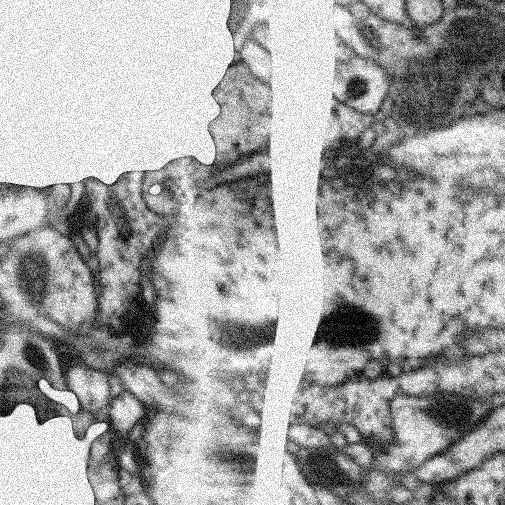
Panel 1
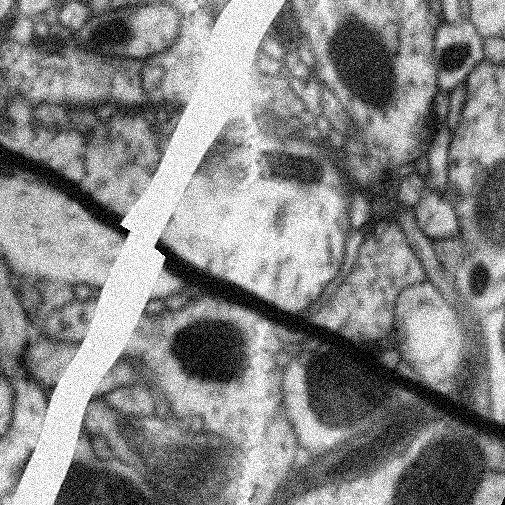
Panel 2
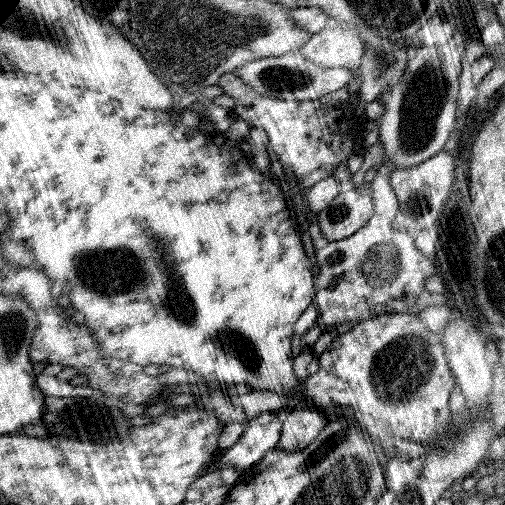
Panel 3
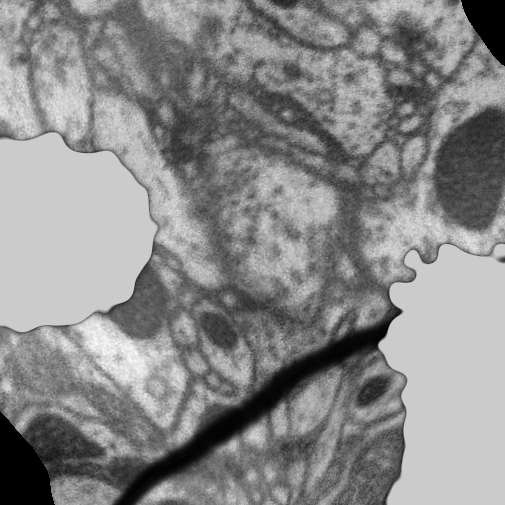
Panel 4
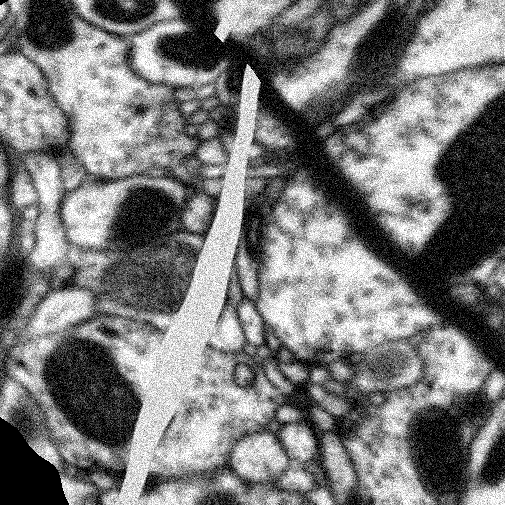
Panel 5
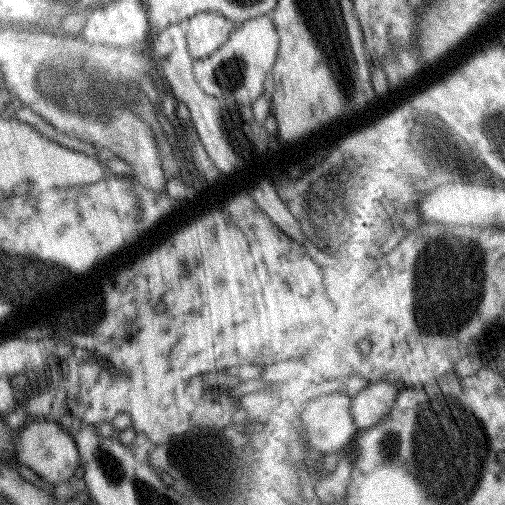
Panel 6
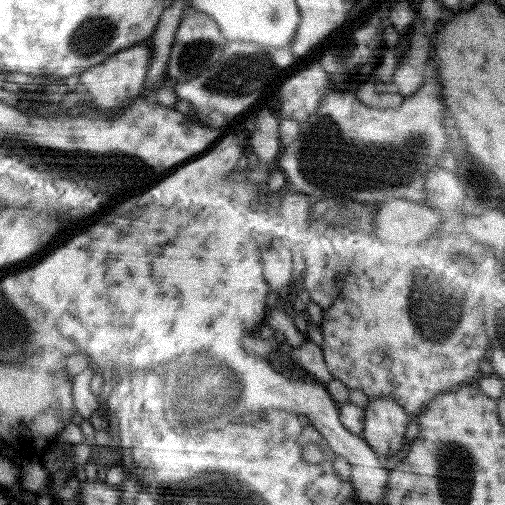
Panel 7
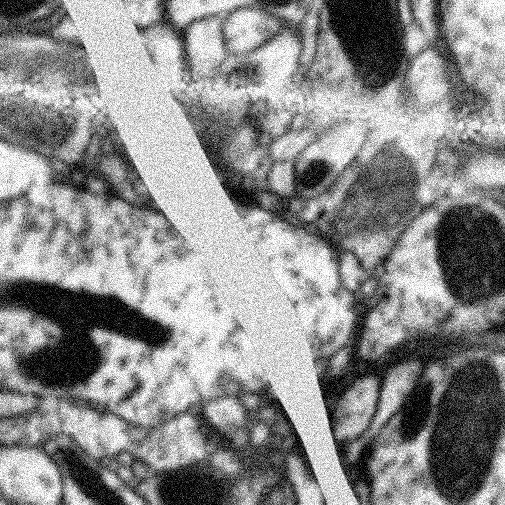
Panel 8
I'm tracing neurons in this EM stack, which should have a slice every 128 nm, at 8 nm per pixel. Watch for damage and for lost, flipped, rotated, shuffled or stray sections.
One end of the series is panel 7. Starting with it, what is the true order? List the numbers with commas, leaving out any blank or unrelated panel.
7, 5, 6, 8, 3, 1, 2, 4

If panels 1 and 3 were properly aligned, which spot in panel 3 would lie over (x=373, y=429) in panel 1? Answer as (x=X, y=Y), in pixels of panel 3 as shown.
(x=50, y=358)

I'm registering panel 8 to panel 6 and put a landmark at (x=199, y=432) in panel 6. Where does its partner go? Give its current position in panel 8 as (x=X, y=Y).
(x=193, y=473)

